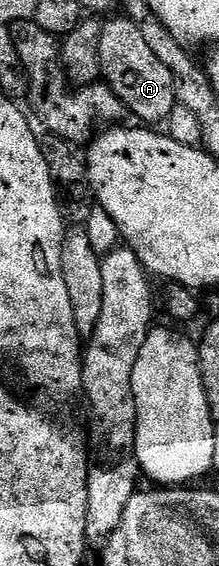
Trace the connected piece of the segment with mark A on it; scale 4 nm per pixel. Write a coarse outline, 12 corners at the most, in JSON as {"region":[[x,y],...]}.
{"region":[[108,18],[102,82],[136,120],[177,104],[173,73],[131,19]]}

